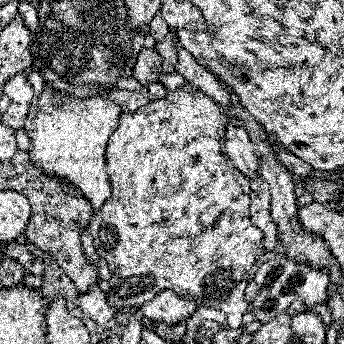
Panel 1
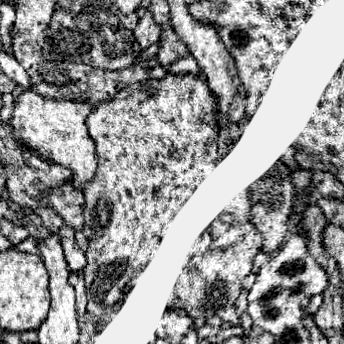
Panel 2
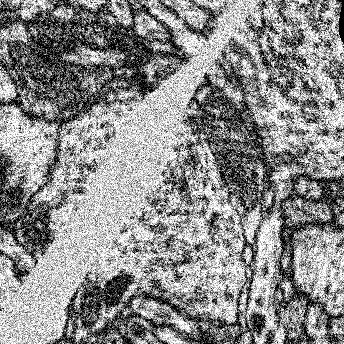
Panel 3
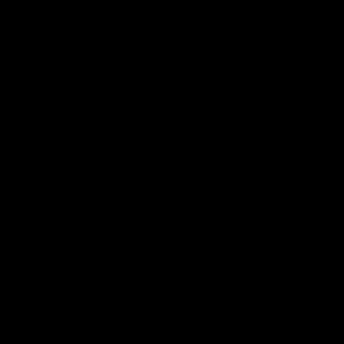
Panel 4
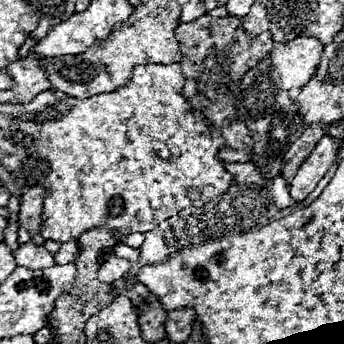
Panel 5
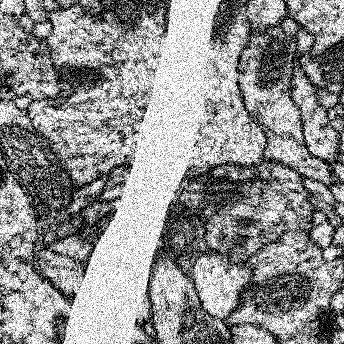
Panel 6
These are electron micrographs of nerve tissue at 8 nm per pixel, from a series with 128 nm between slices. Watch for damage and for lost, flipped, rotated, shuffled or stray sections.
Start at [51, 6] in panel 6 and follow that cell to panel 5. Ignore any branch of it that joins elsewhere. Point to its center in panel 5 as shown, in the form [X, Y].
[37, 259]

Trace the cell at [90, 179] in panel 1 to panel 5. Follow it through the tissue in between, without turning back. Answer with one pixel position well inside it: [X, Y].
[148, 37]

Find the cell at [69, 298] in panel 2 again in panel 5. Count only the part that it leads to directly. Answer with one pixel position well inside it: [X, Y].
[75, 37]

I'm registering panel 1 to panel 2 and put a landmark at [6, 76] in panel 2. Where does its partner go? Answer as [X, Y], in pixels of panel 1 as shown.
[16, 111]

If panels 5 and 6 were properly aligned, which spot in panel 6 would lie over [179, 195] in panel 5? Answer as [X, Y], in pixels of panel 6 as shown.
[72, 146]

